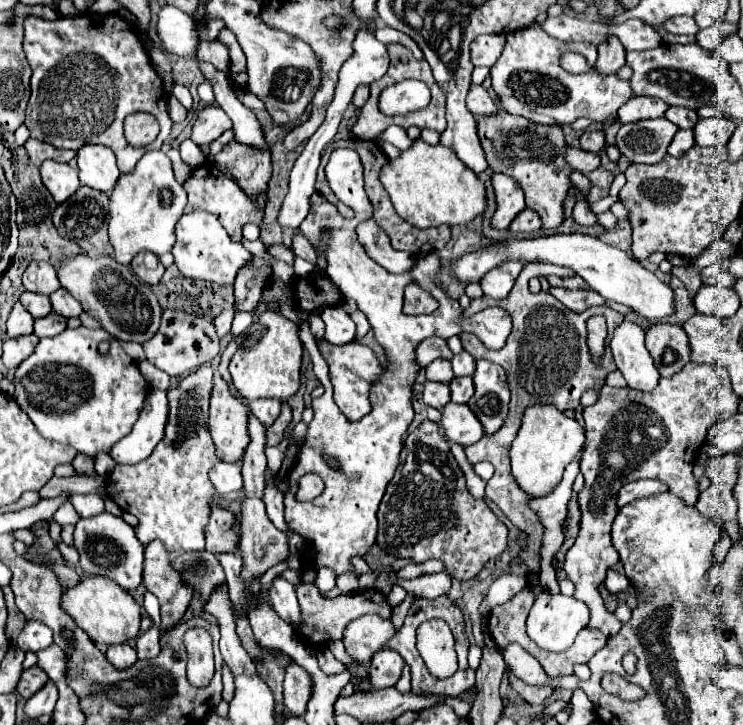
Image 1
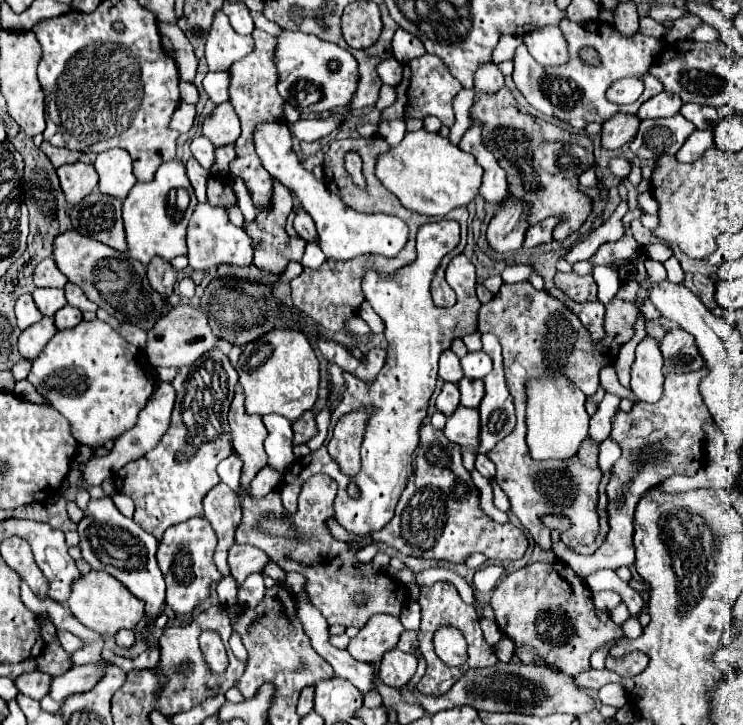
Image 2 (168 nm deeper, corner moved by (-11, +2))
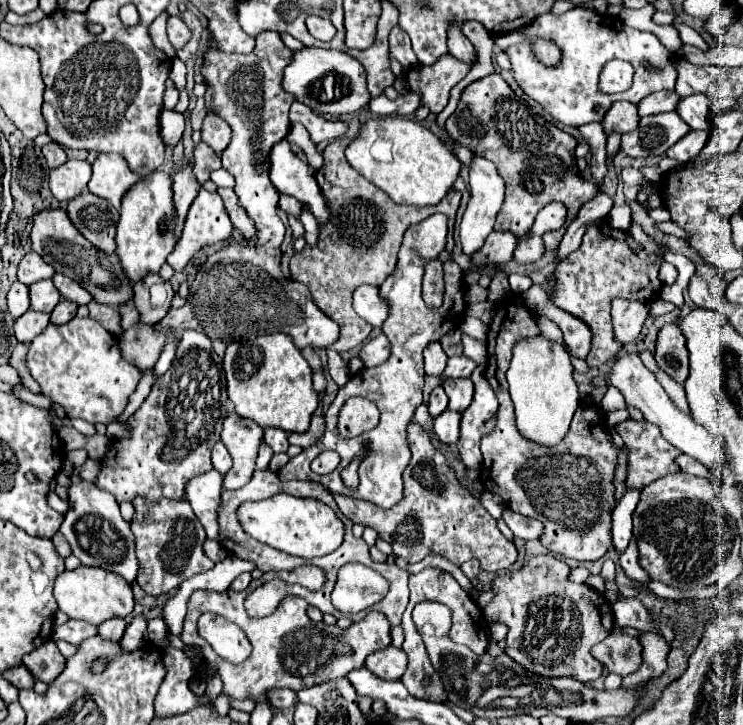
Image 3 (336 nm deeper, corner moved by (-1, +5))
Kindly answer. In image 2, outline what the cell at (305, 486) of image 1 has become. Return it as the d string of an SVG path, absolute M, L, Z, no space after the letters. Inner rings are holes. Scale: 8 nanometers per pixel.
M319 473L309 477L303 483L301 489L301 501L297 513L287 513L281 505L279 493L271 491L263 501L251 501L249 495L243 497L243 521L235 533L237 543L249 543L259 545L269 557L273 557L275 563L283 571L299 571L307 577L305 593L309 595L311 605L315 605L329 625L343 625L343 627L357 627L361 629L367 619L375 613L389 613L399 617L403 605L407 603L407 591L401 581L387 579L385 575L379 575L369 565L363 565L355 559L355 553L347 547L345 541L335 541L331 533L325 527L325 519L333 517L331 505L337 493L337 481ZM261 517L285 517L287 523L293 525L295 535L293 537L275 537L269 533L263 533L261 529ZM357 595L363 595L363 603L357 603Z

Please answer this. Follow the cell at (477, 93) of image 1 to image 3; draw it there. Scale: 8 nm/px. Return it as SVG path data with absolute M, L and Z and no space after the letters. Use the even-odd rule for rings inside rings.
M453 22L449 26L449 34L447 34L447 42L449 42L449 52L451 56L455 56L457 60L463 60L463 62L475 62L477 60L477 54L475 54L475 48L473 44L463 36L461 28L457 28Z

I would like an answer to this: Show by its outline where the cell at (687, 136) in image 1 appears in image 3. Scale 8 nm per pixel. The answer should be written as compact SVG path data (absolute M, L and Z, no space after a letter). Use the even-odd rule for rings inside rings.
M689 130L677 144L673 144L665 154L669 158L675 158L679 162L687 162L687 160L693 160L701 148L705 146L709 134L707 132L701 132L701 130Z

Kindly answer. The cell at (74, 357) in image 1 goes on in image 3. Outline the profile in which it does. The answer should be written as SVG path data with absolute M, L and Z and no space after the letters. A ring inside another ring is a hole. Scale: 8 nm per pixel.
M73 318L71 322L63 326L49 324L43 334L39 334L31 344L25 358L25 364L29 368L29 374L41 384L41 390L45 396L53 398L57 404L61 404L69 418L83 418L87 422L113 422L123 408L127 406L129 396L135 392L141 372L135 366L129 366L119 354L119 342L93 318Z

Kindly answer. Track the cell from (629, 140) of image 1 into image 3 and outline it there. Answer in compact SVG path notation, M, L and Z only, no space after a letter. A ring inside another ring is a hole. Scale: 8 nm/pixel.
M677 112L653 114L641 117L639 126L623 134L621 150L631 158L645 158L645 156L663 156L669 146L673 146L679 138L683 138L691 128Z

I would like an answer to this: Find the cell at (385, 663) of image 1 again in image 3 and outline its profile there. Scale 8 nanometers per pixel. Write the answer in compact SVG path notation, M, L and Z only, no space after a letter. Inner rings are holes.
M387 646L385 650L373 652L367 662L367 670L373 672L377 678L385 680L399 680L407 670L407 654L401 648Z

